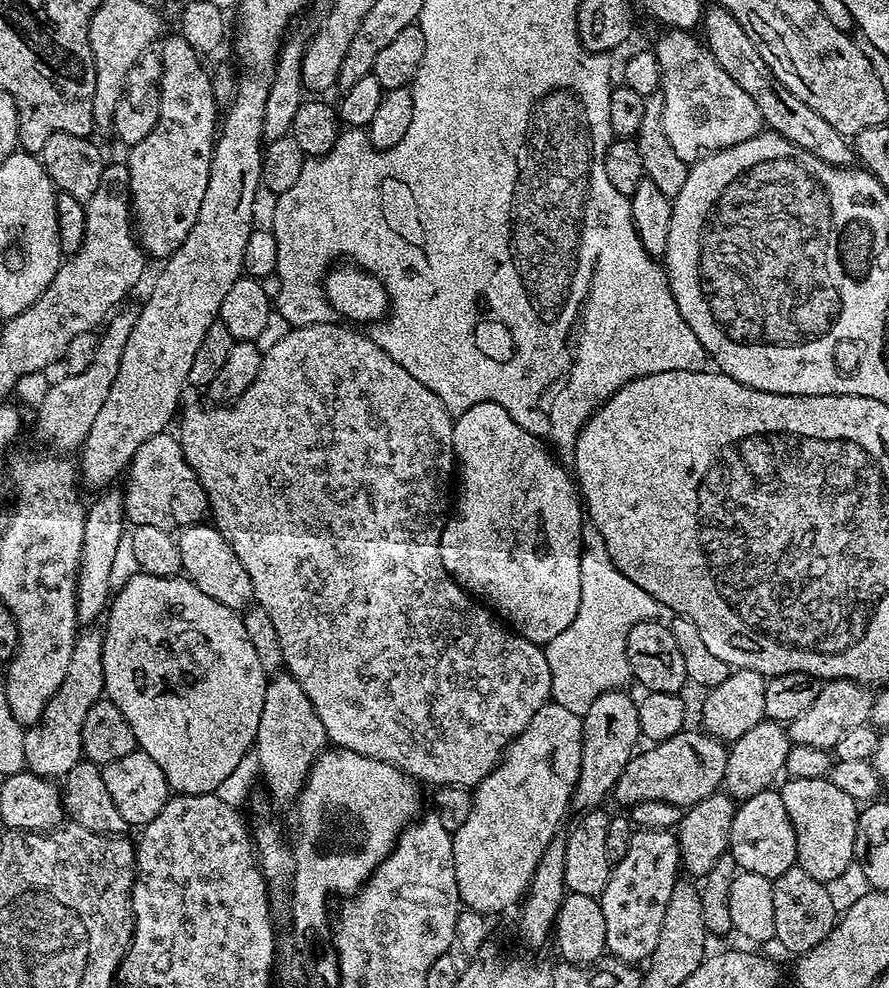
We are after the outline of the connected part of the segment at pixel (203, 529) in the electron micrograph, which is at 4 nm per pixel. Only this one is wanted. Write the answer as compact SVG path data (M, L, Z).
M211 523L191 524L179 533L180 549L182 550L182 572L187 579L202 590L202 594L210 594L214 602L222 602L222 606L244 610L253 603L252 583L250 574L242 562L238 562L238 554L226 542L226 538Z

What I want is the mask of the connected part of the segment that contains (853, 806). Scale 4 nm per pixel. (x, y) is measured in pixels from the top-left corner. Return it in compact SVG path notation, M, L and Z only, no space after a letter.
M800 778L798 780L785 779L778 788L782 802L786 802L786 814L790 814L790 822L794 826L796 835L796 864L810 878L833 882L848 867L853 867L856 856L856 818L858 815L858 801L850 798L850 794L845 794L838 790L838 786L832 784L831 779L825 778Z

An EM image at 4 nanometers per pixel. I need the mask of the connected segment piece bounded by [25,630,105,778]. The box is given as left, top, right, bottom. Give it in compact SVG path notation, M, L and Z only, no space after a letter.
M96 630L85 631L88 632L85 636L84 633L77 635L74 654L70 658L70 670L66 670L62 686L48 703L43 720L26 735L26 768L36 776L63 778L82 759L83 726L87 711L105 695L102 664L104 638L99 631L92 631Z

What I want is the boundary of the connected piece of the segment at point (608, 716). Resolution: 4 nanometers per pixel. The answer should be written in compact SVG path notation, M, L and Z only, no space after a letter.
M617 690L602 694L594 702L594 706L590 706L590 710L582 717L584 721L584 741L582 742L582 766L578 774L578 782L576 789L572 795L572 804L580 807L581 813L594 812L605 807L604 803L610 800L615 793L618 778L622 778L622 770L626 770L626 766L636 755L638 745L641 743L642 737L639 726L639 706L635 699L631 700L627 696L627 691Z

